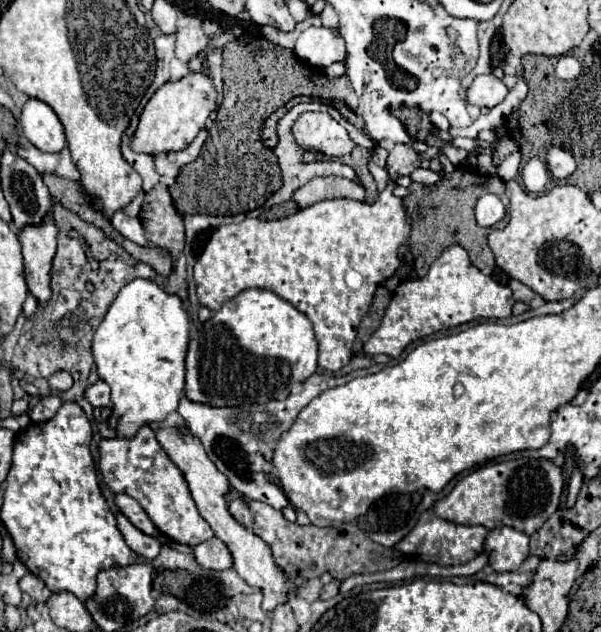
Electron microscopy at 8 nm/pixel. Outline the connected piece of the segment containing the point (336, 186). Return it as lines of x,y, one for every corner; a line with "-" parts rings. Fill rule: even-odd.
318,177
318,179
312,179
310,183
306,183
304,187
300,187
294,193
294,201
302,209
310,207
310,205
314,205
318,201
336,199
336,197
364,201
366,199
366,191
356,181
348,181
348,179
342,179
342,177

